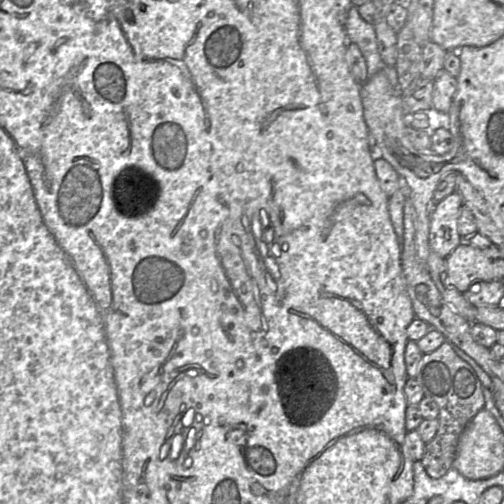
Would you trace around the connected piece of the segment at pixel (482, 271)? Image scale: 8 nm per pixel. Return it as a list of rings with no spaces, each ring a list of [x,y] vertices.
[[[459,244],[445,262],[451,284],[461,293],[478,282],[494,280],[493,261],[468,244]]]

